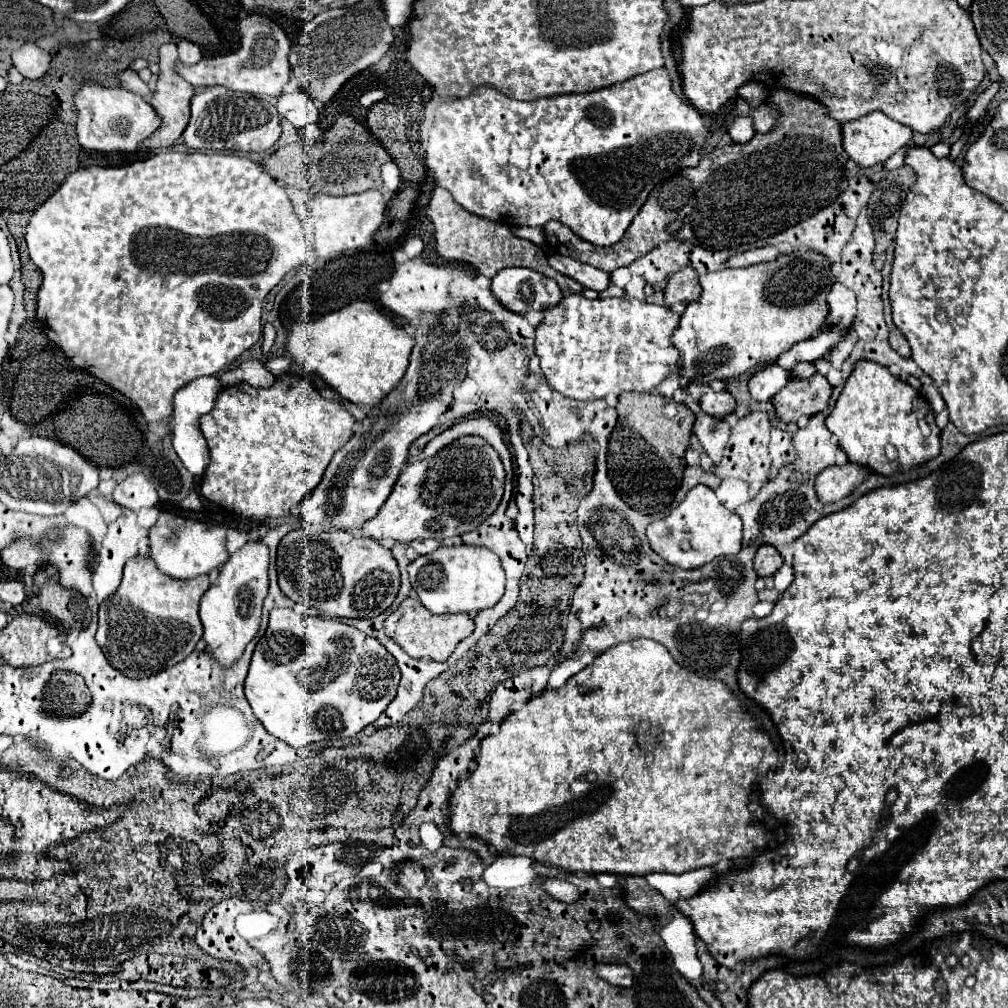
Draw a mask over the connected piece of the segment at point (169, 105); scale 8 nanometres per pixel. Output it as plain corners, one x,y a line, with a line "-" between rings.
165,43
159,47
159,81
155,87
155,93
151,97
151,105
153,109
163,117
163,125
149,137
145,139
145,147
149,149
165,149
165,147
173,147
175,141
181,137
181,133
185,131
185,127
189,125
189,101
193,97
193,85
189,85
177,71
175,71
175,63
177,63
177,45
175,43

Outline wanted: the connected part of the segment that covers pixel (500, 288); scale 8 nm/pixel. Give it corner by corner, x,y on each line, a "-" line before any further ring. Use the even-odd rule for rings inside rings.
501,269
491,279
491,291
503,307
513,313
527,311
543,311
545,307
553,307
561,301
563,293
553,279
549,285
545,277
533,269

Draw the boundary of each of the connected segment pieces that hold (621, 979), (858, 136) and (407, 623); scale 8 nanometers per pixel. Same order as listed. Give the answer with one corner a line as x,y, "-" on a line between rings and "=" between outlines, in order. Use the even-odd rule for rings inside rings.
599,965
597,973
603,975
603,979
609,981
611,985
631,987
633,983
633,971
627,965
=
881,111
869,113
867,117
861,117
853,123
843,125
843,147
847,155
861,167
873,167
877,163
885,163
897,149
909,145
911,137
913,137
913,131
907,125
901,125
889,119
=
407,597
387,619
385,619
385,631
389,637
393,637
395,643
401,645
401,649
411,657
431,657
435,661
445,661
459,641
469,637
475,629
473,619
467,613
447,613
447,615
435,615
417,597

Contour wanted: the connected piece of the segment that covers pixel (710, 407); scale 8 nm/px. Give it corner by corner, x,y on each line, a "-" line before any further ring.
707,391
703,397
701,397
701,409
707,413
707,415
713,415
713,417
723,417
727,413
733,413
735,409
735,399
729,391

